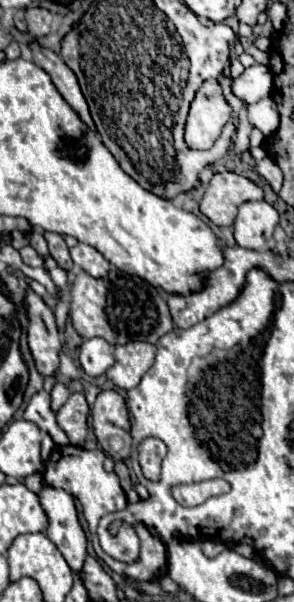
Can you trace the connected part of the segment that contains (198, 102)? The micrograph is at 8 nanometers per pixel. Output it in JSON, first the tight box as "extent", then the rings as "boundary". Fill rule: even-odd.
{"extent":[184,80,232,150],"boundary":[[[216,80],[204,82],[190,104],[184,132],[186,144],[194,150],[212,148],[230,116],[232,108],[224,100],[220,84]]]}

